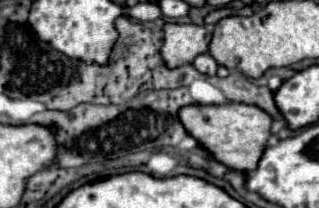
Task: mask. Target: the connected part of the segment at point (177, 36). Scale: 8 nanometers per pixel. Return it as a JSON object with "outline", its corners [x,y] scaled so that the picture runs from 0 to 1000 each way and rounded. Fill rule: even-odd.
{"outline":[[[520,115],[514,202],[502,231],[508,288],[527,327],[596,308],[621,260],[652,250],[658,144],[614,115]]]}

